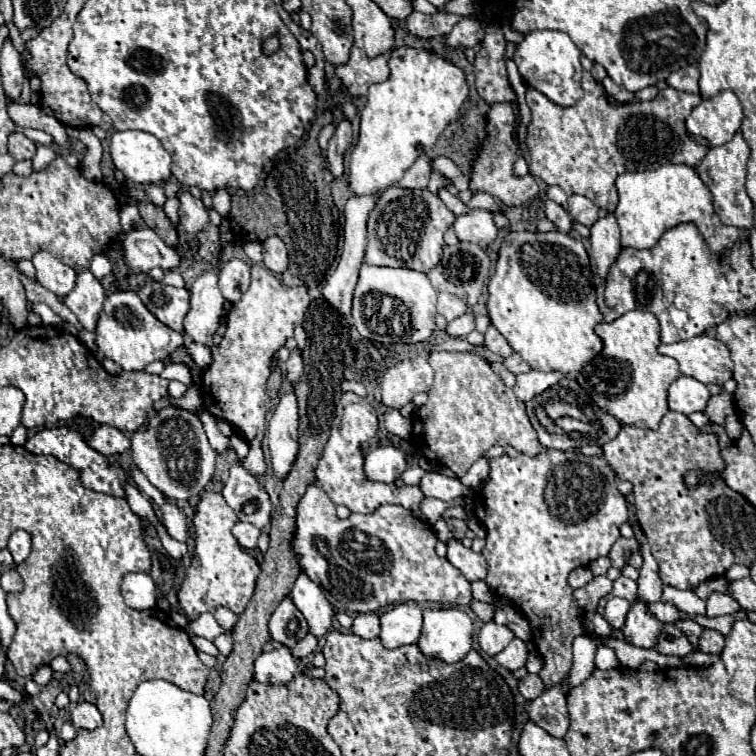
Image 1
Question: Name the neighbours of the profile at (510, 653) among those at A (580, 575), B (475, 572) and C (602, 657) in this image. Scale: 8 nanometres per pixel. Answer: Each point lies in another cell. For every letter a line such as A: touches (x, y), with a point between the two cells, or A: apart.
A: apart
B: apart
C: apart

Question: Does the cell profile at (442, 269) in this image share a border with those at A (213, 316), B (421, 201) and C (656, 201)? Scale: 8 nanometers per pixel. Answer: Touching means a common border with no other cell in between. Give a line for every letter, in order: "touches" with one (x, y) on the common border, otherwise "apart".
A: apart
B: touches (438, 261)
C: apart

